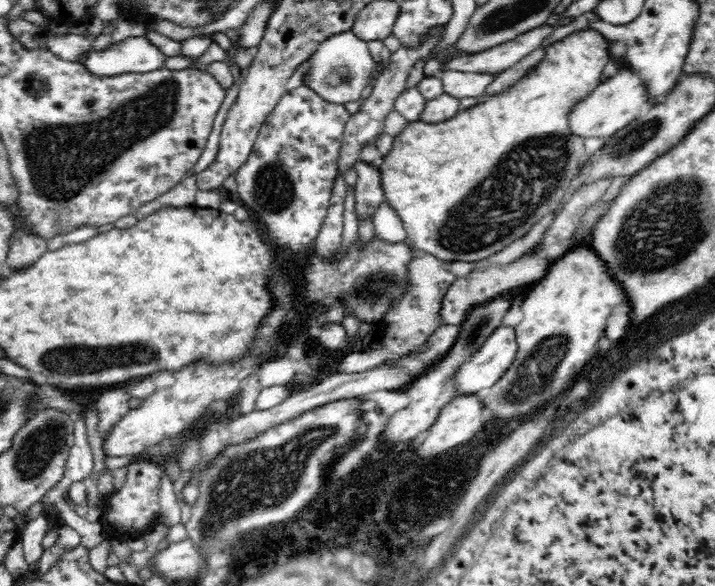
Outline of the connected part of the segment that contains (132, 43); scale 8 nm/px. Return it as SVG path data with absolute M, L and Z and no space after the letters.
M143 36L125 38L102 51L88 52L84 67L96 76L144 73L164 68L167 57Z

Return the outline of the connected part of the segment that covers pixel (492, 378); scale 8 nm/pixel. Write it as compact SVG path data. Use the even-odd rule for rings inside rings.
M500 326L488 336L482 348L458 368L454 383L461 395L477 395L484 389L494 386L500 376L512 366L518 352L518 341L514 327Z

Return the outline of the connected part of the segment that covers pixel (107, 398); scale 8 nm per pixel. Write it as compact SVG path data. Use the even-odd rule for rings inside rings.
M125 386L105 387L103 393L98 396L98 433L102 439L108 439L116 424L123 420L130 410L128 401L130 395Z

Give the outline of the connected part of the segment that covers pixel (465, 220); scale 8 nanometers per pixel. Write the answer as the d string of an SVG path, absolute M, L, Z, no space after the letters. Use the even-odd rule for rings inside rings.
M596 29L573 32L547 47L544 60L504 91L485 94L483 101L444 122L408 121L406 128L393 137L391 150L377 164L384 200L402 219L408 233L405 242L410 247L422 253L430 252L441 261L478 262L528 234L536 222L548 220L548 216L552 222L562 208L570 179L586 159L584 139L570 131L568 114L603 82L604 66L611 61L604 38Z

